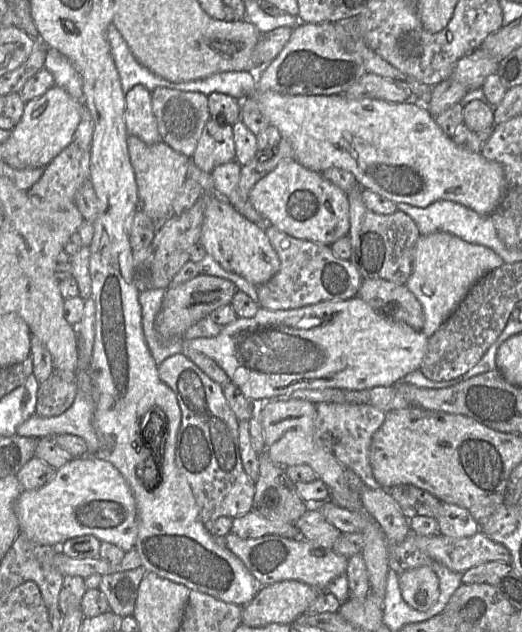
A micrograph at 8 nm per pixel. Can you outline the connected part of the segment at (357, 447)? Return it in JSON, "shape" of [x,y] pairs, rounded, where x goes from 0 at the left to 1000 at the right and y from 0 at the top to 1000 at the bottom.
{"shape":[[[611,638],[603,647],[602,696],[632,715],[661,741],[674,744],[707,772],[724,763],[716,756],[707,726],[715,687],[728,677],[739,653],[709,641]]]}

